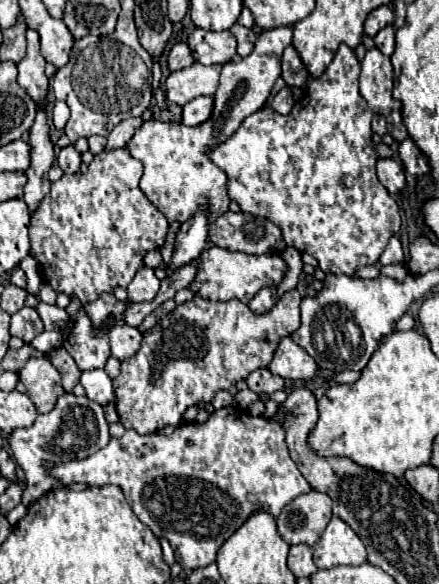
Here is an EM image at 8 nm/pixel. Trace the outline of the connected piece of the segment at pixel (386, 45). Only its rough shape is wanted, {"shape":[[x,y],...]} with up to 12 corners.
{"shape":[[395,28],[377,32],[375,46],[385,56],[393,54]]}

